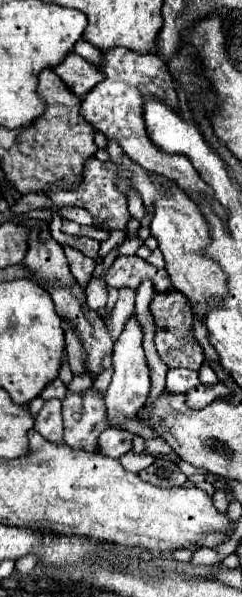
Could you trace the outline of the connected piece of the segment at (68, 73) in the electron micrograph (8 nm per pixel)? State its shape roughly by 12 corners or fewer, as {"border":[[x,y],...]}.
{"border":[[67,53],[53,71],[79,97],[103,79],[95,65]]}

